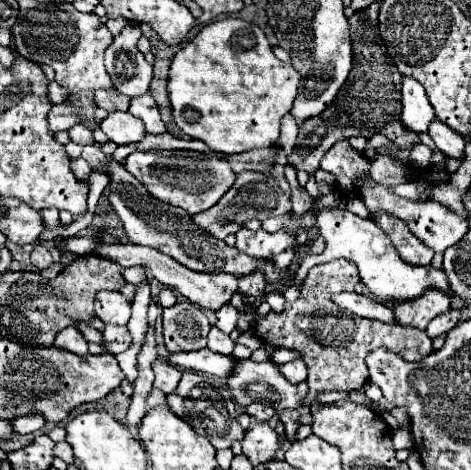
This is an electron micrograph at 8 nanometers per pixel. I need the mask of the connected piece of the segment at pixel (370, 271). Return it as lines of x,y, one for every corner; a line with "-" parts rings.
312,199
312,205
310,205
308,213
314,215
314,219
316,219
314,227
316,227
318,235
324,237
326,248
317,257
318,262
311,262
309,256
301,262
295,273
295,286
288,287
283,293
286,302
294,302
298,299
301,285
312,267
334,261
334,259
342,259
342,257
352,259
358,265
362,283
370,289
370,293
374,293
376,297
388,299
388,301
414,299
414,297
422,295
426,287
438,287
442,291
450,291
450,285
448,285
446,275
442,273
442,269
434,269
432,265
428,265
428,267
414,267
414,265
404,263
400,259
398,251
394,249
392,241
388,239
388,235
372,219
362,219
362,217
342,209
342,207
318,207
318,199

